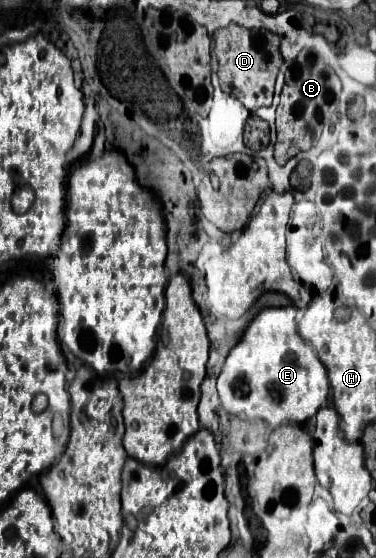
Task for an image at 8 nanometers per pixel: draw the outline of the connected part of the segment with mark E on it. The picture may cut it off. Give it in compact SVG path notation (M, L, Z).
M291 304L287 308L261 308L257 312L239 342L227 354L217 378L221 408L225 412L243 412L249 418L265 420L269 426L279 426L285 422L301 424L327 404L327 372L319 356L315 356L315 350L297 332L305 310Z

